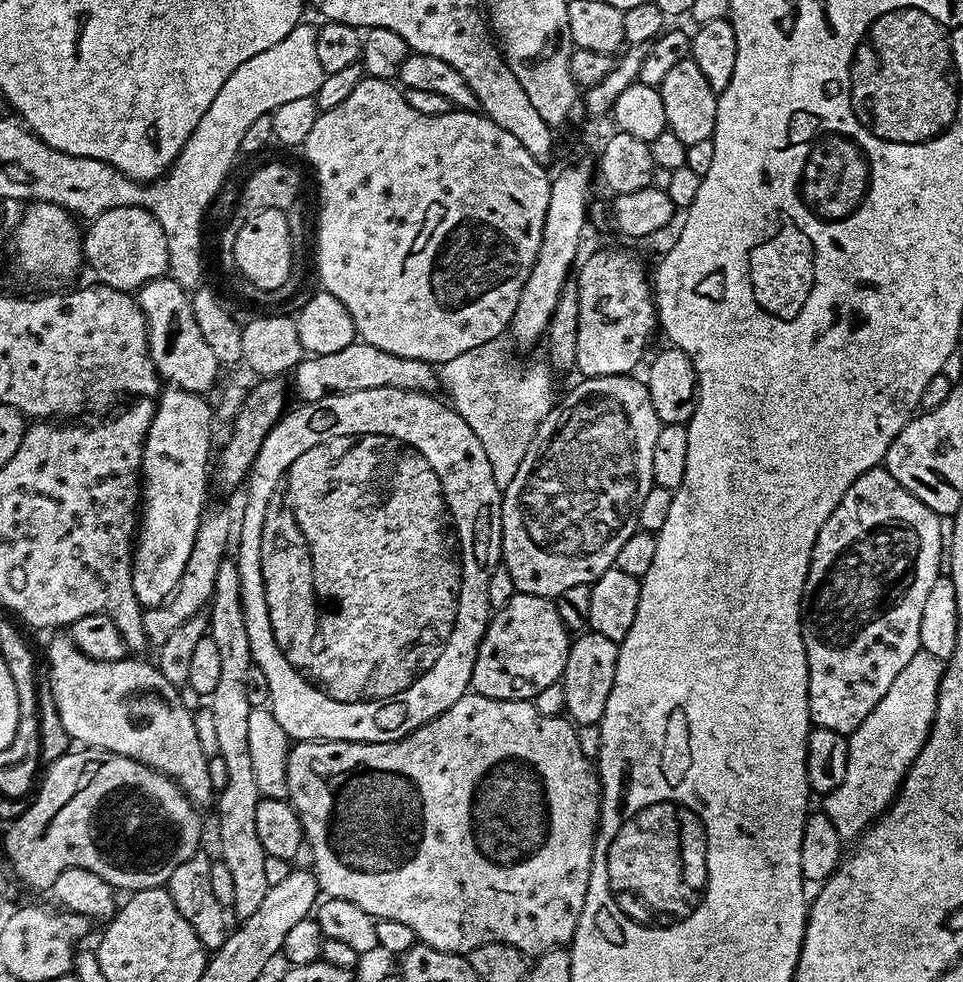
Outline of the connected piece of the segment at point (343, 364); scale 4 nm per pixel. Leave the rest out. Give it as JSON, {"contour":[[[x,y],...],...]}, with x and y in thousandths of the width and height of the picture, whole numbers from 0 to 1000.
{"contour":[[[375,346],[364,349],[350,359],[321,362],[313,366],[303,381],[303,393],[312,407],[330,408],[348,400],[366,400],[368,397],[409,395],[448,400],[455,393],[455,383],[450,372],[441,367],[417,365],[403,360]]]}

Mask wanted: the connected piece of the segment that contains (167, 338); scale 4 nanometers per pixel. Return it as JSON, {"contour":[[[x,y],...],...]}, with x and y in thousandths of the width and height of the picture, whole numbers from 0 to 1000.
{"contour":[[[171,279],[144,293],[143,309],[154,325],[154,359],[158,362],[163,380],[178,394],[216,401],[231,372],[226,365],[222,365],[214,344],[210,344],[210,336],[206,336],[199,302],[193,293]]]}

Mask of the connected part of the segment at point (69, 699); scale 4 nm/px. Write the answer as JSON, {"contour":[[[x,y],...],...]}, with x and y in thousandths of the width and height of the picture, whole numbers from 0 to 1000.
{"contour":[[[71,646],[58,648],[51,654],[48,675],[51,678],[59,727],[63,729],[64,737],[80,759],[105,762],[107,766],[121,766],[131,772],[139,772],[164,784],[169,790],[178,790],[200,819],[211,821],[221,818],[222,803],[216,783],[217,767],[212,766],[208,745],[199,734],[200,722],[191,718],[187,710],[187,701],[178,698],[161,675],[153,676],[150,672],[136,670],[118,674],[99,672],[85,666],[85,662],[81,662],[81,658]]]}

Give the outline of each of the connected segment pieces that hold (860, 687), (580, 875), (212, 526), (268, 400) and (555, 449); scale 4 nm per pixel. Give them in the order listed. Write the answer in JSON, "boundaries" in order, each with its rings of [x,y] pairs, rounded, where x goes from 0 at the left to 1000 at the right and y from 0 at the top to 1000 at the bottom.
{"boundaries":[[[[911,475],[885,492],[883,499],[874,503],[874,511],[870,511],[862,527],[858,527],[854,540],[849,540],[849,548],[845,552],[835,598],[835,614],[831,621],[831,645],[837,658],[839,675],[839,732],[846,740],[866,743],[879,751],[884,749],[887,743],[891,743],[891,739],[895,739],[895,735],[899,735],[899,727],[903,727],[903,723],[908,723],[908,719],[916,715],[916,707],[924,703],[928,690],[933,690],[941,674],[945,674],[945,670],[949,670],[949,666],[956,663],[953,641],[957,638],[957,616],[962,614],[962,608],[966,606],[970,593],[978,585],[976,565],[979,562],[981,565],[982,562],[982,542],[981,539],[980,542],[976,539],[976,534],[978,534],[977,526],[973,525],[970,519],[966,519],[966,515],[949,507],[949,503],[945,503],[945,499],[938,497],[923,483],[921,477]]],[[[483,707],[471,715],[471,719],[415,754],[391,758],[372,758],[363,754],[304,757],[299,764],[299,773],[295,775],[295,783],[299,797],[298,814],[312,830],[316,854],[324,867],[323,883],[337,913],[368,919],[390,937],[413,935],[413,939],[430,947],[435,960],[445,961],[460,969],[485,971],[502,961],[521,959],[537,965],[545,976],[556,976],[567,971],[567,967],[593,962],[613,898],[615,867],[623,837],[625,795],[616,775],[604,768],[594,734],[585,728],[563,727],[550,713],[514,713]]],[[[215,520],[208,530],[206,544],[202,545],[201,557],[194,569],[193,578],[185,591],[185,596],[178,606],[164,618],[153,619],[148,627],[148,644],[153,648],[154,656],[164,660],[192,631],[209,622],[218,612],[221,603],[223,586],[226,576],[235,568],[235,556],[239,548],[239,525],[235,521]]],[[[279,383],[265,388],[267,391],[254,398],[253,408],[245,423],[239,428],[241,441],[237,444],[237,449],[233,452],[233,457],[228,460],[228,469],[223,469],[222,485],[227,491],[237,496],[245,497],[254,492],[262,478],[262,473],[266,469],[268,458],[280,439],[292,424],[295,423],[299,411],[299,399],[301,403],[301,391],[295,383]]],[[[659,382],[651,383],[612,383],[603,386],[579,410],[565,423],[561,435],[557,437],[557,445],[550,450],[534,487],[521,499],[519,506],[519,565],[521,577],[528,581],[534,593],[536,602],[576,609],[584,601],[592,601],[592,597],[604,597],[617,594],[629,580],[633,580],[642,568],[642,560],[650,553],[654,544],[663,541],[660,520],[667,515],[667,507],[675,503],[677,484],[679,483],[679,453],[683,446],[683,438],[687,429],[679,418],[679,409],[675,409],[675,397],[668,386],[659,387]]]]}

